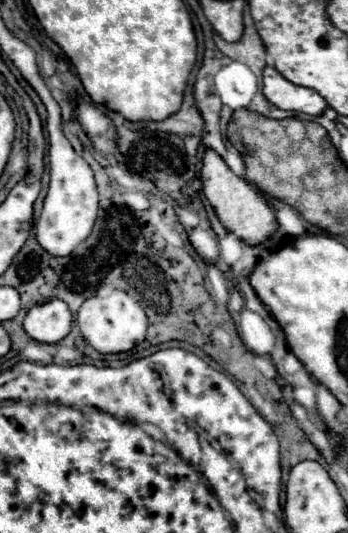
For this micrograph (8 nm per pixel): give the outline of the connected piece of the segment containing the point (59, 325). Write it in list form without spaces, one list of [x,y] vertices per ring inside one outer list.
[[[47,300],[39,306],[33,306],[23,322],[25,332],[43,344],[55,344],[71,332],[73,316],[69,306],[63,300]]]

